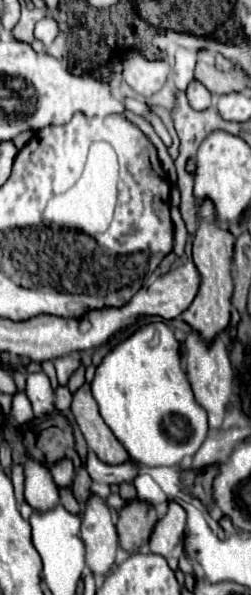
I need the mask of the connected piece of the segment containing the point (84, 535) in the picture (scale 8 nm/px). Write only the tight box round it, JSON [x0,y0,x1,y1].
[81,495,119,577]

